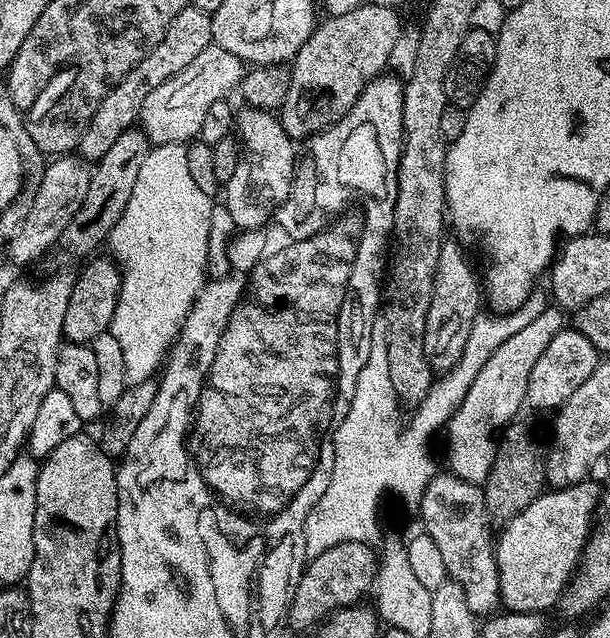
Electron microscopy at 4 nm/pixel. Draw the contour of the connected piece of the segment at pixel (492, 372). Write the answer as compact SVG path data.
M549 306L533 323L526 324L526 327L510 336L509 340L504 340L501 347L482 366L477 379L470 386L470 391L452 414L446 427L447 469L456 477L476 485L481 485L488 478L497 447L491 435L496 428L500 430L507 426L519 415L517 413L520 408L525 407L530 374L539 357L546 352L547 345L565 327L564 318L566 318L565 313L560 307Z

